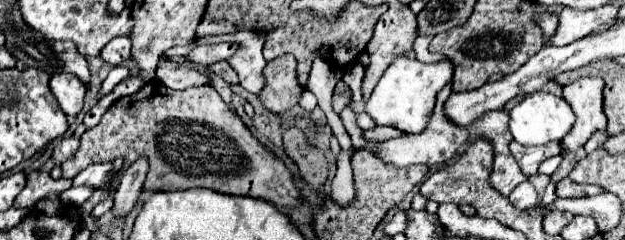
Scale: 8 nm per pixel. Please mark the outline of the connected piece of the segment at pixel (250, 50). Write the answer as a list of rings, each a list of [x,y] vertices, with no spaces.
[[[238,31],[238,33],[228,33],[228,35],[212,35],[212,37],[202,37],[202,41],[198,43],[220,43],[220,41],[228,41],[228,43],[240,43],[242,49],[236,51],[228,63],[232,65],[232,69],[238,73],[240,77],[240,85],[250,91],[250,93],[258,93],[264,85],[264,77],[262,77],[262,69],[264,69],[264,57],[262,57],[262,49],[266,43],[266,33],[264,31]]]

